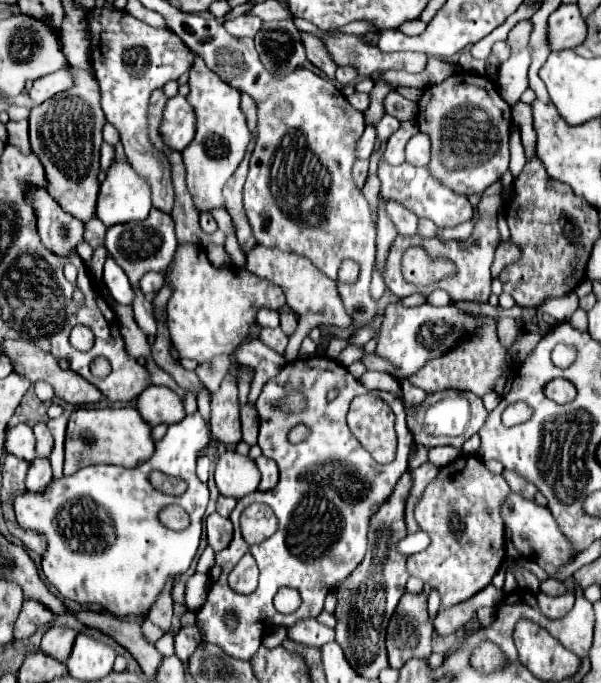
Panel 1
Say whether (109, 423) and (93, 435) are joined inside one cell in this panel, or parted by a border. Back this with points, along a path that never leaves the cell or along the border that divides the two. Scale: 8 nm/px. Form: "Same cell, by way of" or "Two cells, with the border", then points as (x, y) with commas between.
Same cell, by way of (101, 429)

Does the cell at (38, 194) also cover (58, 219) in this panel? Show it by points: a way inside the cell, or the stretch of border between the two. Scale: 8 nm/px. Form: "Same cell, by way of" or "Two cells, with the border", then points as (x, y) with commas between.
Same cell, by way of (51, 208)

